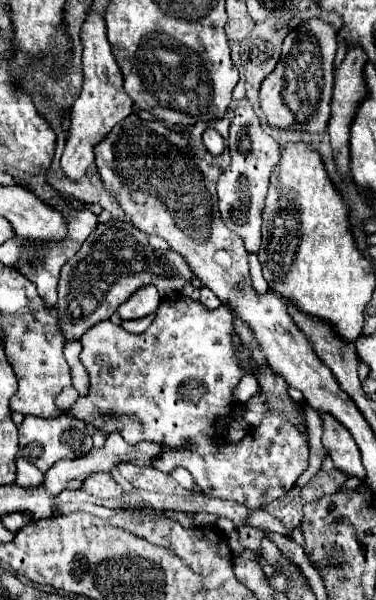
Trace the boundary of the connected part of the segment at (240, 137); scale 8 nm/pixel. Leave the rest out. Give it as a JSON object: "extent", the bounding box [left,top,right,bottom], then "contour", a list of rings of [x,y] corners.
{"extent":[218,99,280,253],"contour":[[[242,99],[240,107],[232,113],[230,123],[230,155],[232,163],[230,167],[220,175],[218,181],[218,203],[220,203],[220,215],[224,225],[238,233],[244,241],[244,247],[248,253],[258,253],[260,249],[260,229],[262,229],[262,211],[264,211],[264,197],[268,191],[268,179],[274,173],[274,169],[280,163],[280,147],[278,143],[266,135],[258,123],[258,117],[254,115],[250,103]]]}

